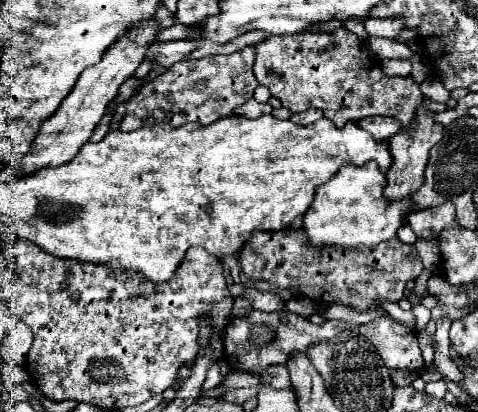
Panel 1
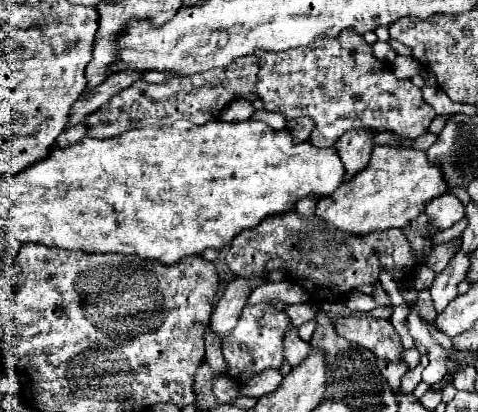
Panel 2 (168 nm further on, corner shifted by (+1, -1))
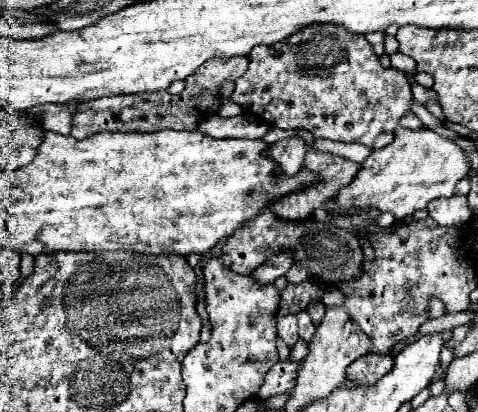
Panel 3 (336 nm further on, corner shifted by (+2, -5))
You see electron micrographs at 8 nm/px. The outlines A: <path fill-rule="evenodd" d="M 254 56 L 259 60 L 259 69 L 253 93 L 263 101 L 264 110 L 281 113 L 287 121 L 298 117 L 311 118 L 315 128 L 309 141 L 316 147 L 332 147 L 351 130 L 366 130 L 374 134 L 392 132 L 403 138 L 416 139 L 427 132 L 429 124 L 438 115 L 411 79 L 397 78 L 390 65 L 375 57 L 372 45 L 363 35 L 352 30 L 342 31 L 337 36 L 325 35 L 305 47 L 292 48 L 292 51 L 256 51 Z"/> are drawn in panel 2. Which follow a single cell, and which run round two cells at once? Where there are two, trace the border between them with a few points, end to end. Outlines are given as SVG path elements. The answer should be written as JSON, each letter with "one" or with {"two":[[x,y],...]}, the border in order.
{"A":"one"}

